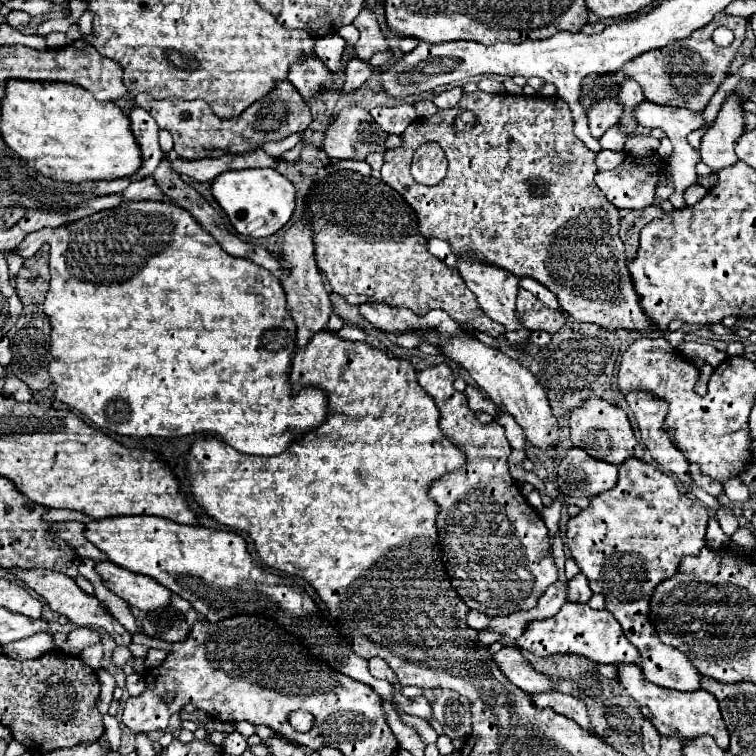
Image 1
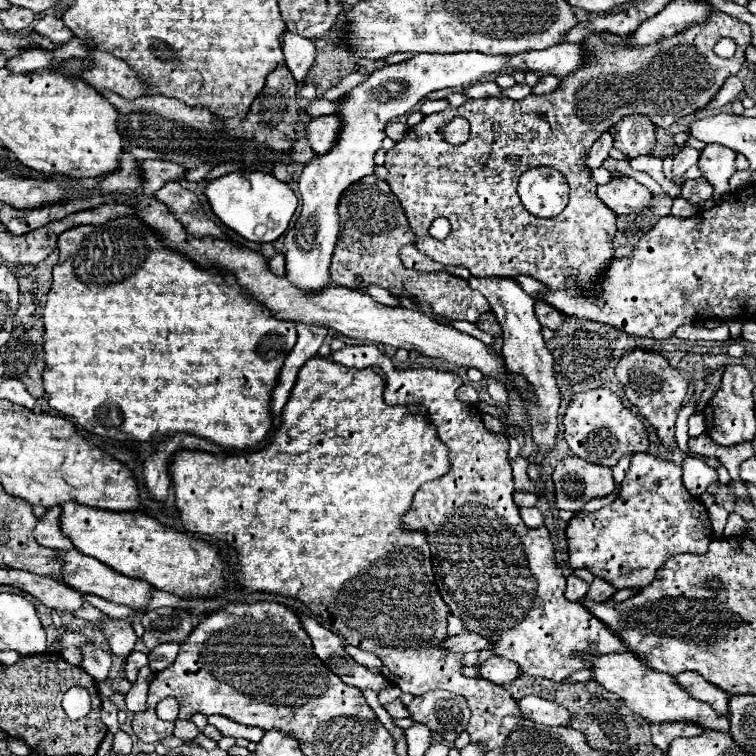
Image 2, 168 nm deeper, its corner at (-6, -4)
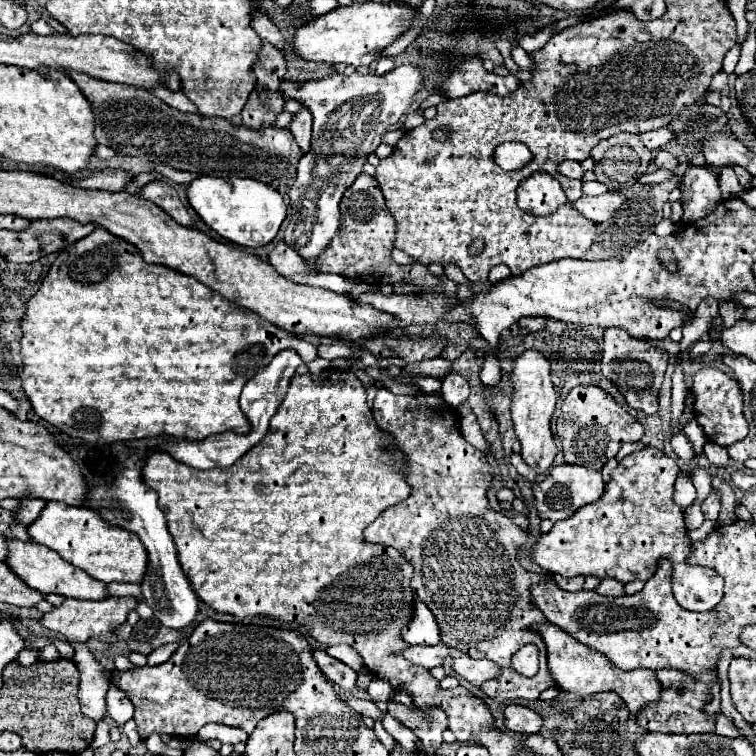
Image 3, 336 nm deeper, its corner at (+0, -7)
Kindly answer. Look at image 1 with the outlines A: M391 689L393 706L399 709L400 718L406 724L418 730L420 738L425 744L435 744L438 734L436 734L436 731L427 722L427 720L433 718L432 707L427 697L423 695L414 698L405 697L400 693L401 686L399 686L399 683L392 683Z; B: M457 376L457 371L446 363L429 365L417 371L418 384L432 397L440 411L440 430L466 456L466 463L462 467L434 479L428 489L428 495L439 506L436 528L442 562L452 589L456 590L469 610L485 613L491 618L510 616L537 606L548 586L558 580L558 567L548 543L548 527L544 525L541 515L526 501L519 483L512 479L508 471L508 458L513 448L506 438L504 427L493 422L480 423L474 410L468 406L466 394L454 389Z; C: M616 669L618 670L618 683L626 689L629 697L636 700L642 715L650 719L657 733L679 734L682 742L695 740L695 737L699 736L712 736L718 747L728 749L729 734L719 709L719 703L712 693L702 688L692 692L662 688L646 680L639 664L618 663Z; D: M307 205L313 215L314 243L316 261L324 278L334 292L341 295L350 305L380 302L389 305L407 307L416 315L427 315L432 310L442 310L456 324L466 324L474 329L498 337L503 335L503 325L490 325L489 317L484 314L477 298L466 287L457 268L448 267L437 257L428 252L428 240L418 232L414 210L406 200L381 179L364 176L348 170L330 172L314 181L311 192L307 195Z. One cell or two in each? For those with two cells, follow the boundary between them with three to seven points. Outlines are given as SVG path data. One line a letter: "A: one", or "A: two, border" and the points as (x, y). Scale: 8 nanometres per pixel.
A: two, border (399, 712), (413, 715), (426, 720)
B: one
C: one
D: one

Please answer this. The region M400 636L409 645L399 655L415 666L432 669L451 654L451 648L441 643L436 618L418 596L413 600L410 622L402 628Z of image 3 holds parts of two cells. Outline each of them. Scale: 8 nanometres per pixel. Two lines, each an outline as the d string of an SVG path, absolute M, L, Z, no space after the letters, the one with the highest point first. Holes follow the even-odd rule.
M415 596L413 600L413 614L411 614L410 622L402 628L400 636L406 644L412 646L441 643L436 618L418 596Z
M443 643L436 645L408 645L399 653L400 657L412 662L415 666L432 669L440 666L442 660L451 654L451 648Z

